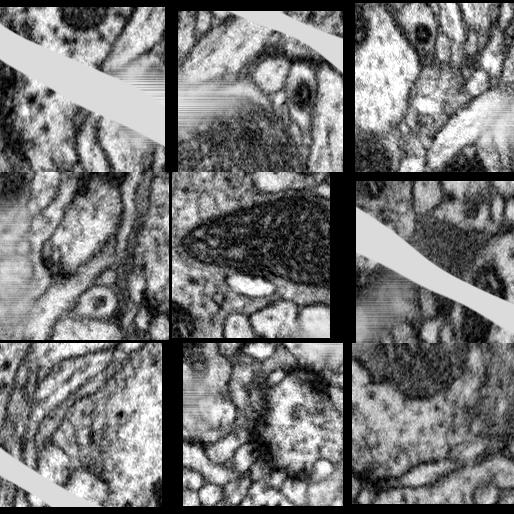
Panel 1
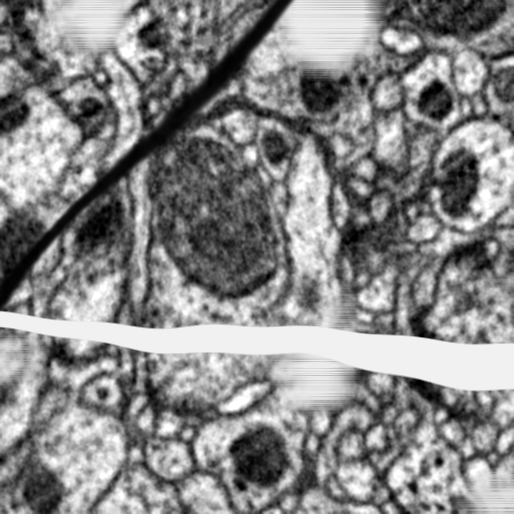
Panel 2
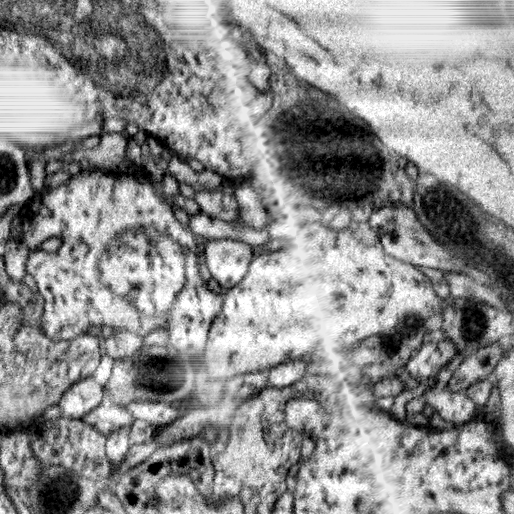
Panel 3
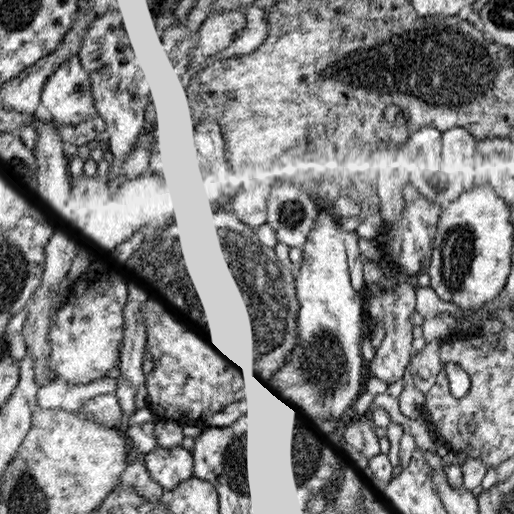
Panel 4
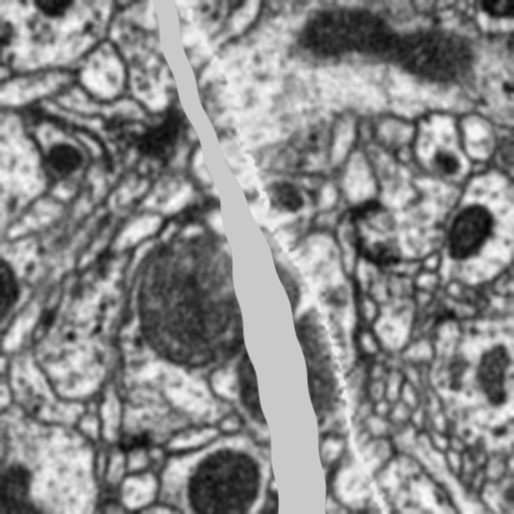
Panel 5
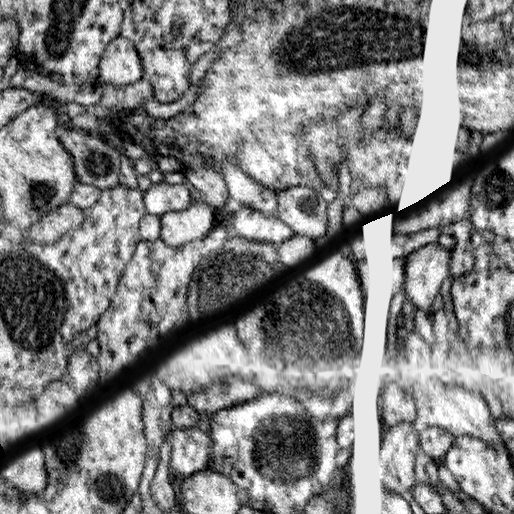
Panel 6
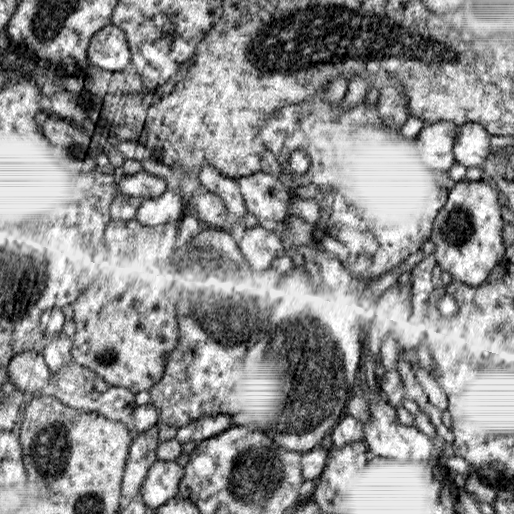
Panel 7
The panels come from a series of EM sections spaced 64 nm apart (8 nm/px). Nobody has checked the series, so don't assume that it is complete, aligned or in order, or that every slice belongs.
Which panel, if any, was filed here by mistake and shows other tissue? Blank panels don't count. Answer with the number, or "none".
3

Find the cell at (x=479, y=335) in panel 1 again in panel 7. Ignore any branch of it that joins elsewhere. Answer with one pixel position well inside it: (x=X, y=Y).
(x=468, y=235)

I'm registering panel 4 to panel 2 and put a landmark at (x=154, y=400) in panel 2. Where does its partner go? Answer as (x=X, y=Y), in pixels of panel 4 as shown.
(x=152, y=415)

